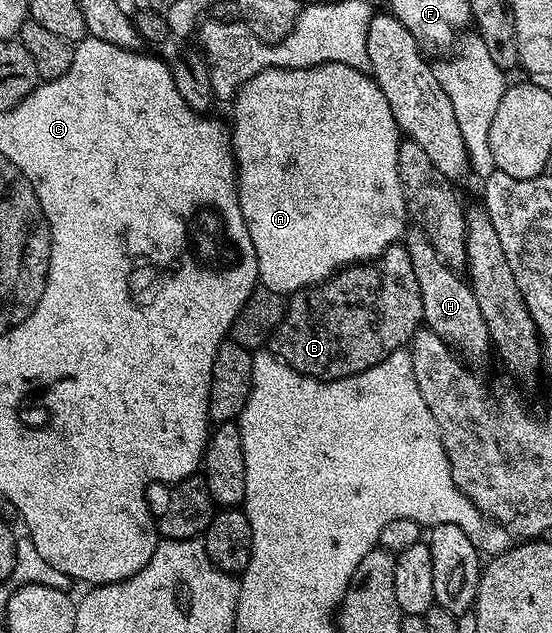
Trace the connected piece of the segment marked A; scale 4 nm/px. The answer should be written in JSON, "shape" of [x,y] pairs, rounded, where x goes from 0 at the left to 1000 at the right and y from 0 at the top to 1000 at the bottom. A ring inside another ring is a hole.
{"shape":[[[589,100],[551,109],[516,109],[511,111],[509,122],[513,122],[513,153],[502,155],[498,166],[491,161],[498,153],[495,142],[462,141],[480,126],[478,117],[467,115],[458,118],[458,125],[446,128],[438,144],[428,147],[422,155],[428,179],[420,182],[418,191],[415,190],[415,202],[418,227],[426,239],[426,270],[437,336],[444,340],[444,359],[451,359],[451,374],[458,378],[458,390],[466,397],[466,422],[475,455],[507,466],[525,466],[582,449],[632,419],[681,411],[705,389],[717,385],[739,367],[741,338],[719,261],[719,239],[726,221],[723,197],[712,188],[712,175],[705,175],[705,156],[697,156],[697,144],[690,144],[678,120],[670,114],[641,109],[625,100]],[[496,172],[498,197],[491,191],[484,191],[484,179],[495,177]],[[475,204],[484,210],[491,210],[498,204],[498,216],[469,216],[464,220],[462,229],[433,229],[440,223],[440,209],[469,210]]]}

